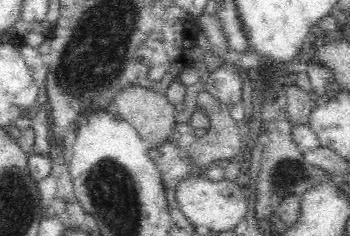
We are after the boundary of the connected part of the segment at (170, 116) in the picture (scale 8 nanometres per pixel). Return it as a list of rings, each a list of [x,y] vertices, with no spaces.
[[[130,86],[124,88],[111,105],[116,117],[129,122],[140,138],[147,144],[148,150],[158,150],[163,143],[166,143],[174,135],[174,118],[177,116],[175,106],[167,100],[167,95],[159,92],[152,92],[149,88],[141,86]]]

